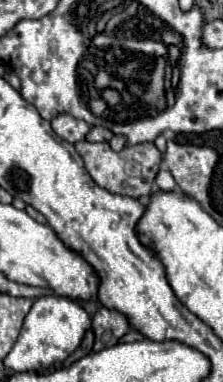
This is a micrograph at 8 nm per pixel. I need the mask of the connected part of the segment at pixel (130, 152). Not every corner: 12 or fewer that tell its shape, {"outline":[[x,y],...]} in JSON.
{"outline":[[78,141],[90,177],[110,193],[150,197],[162,153]]}

